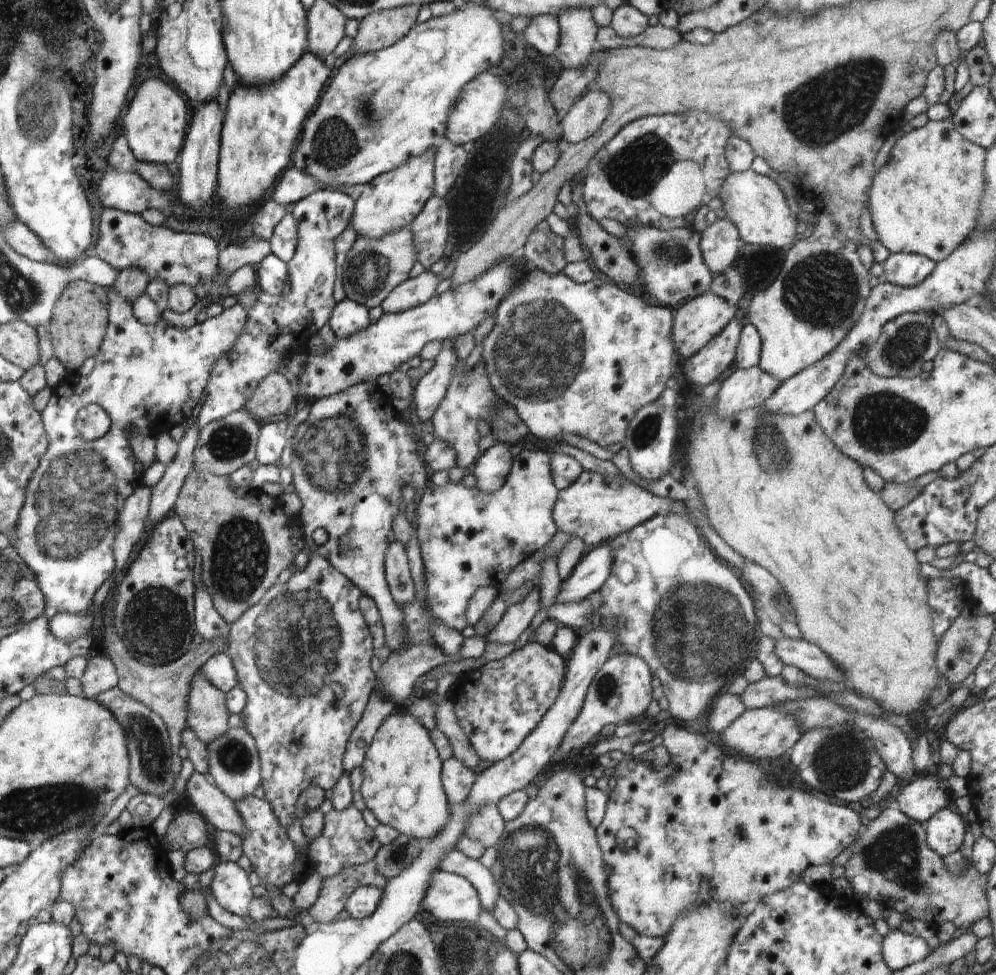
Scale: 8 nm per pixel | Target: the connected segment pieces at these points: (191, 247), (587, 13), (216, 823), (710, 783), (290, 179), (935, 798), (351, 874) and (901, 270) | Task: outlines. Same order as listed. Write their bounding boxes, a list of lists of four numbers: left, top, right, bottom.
[[95,207,256,307],[553,8,601,69],[185,771,245,837],[595,719,863,936],[269,166,332,205],[893,774,948,826],[307,861,385,925],[882,253,936,288]]

